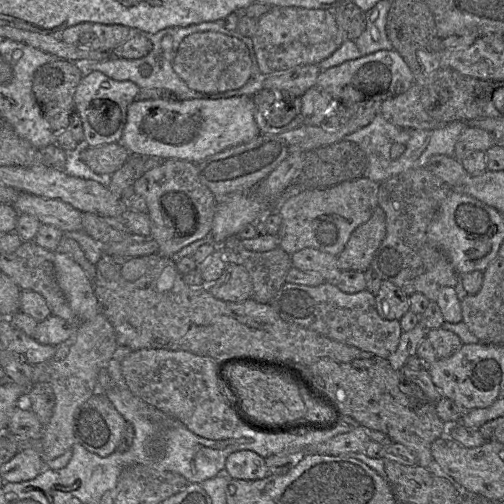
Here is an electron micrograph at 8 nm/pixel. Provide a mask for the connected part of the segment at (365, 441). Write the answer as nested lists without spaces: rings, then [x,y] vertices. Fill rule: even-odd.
[[[358,426],[348,433],[331,438],[327,442],[310,445],[307,452],[331,456],[364,453],[370,441],[368,431],[362,426]]]

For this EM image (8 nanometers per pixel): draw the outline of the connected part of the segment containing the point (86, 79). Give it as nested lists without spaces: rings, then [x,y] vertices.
[[[92,71],[83,76],[74,94],[74,112],[82,121],[84,146],[96,147],[121,141],[128,106],[135,100],[140,87],[129,80],[114,80],[102,72]]]

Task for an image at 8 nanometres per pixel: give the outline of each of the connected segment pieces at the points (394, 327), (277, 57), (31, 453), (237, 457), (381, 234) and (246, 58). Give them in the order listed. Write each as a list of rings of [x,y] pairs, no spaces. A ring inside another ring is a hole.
[[[286,282],[269,304],[286,322],[294,323],[386,360],[396,351],[403,333],[398,320],[384,320],[378,315],[375,296],[366,289],[348,294],[330,282],[324,282],[319,286]]]
[[[271,7],[258,18],[257,29],[251,38],[259,70],[265,76],[299,65],[319,64],[343,43],[343,36],[336,24],[333,10],[300,7]]]
[[[33,449],[19,450],[19,452],[1,467],[4,483],[19,483],[36,478],[43,468],[41,453]]]
[[[250,450],[230,454],[226,459],[225,469],[232,478],[242,480],[262,479],[270,474],[265,459]]]
[[[377,206],[364,224],[351,234],[345,248],[338,255],[338,267],[341,271],[353,270],[365,272],[386,235],[386,216]]]
[[[196,32],[185,37],[173,59],[176,74],[192,89],[215,94],[242,87],[251,77],[251,60],[246,44],[218,32]]]

